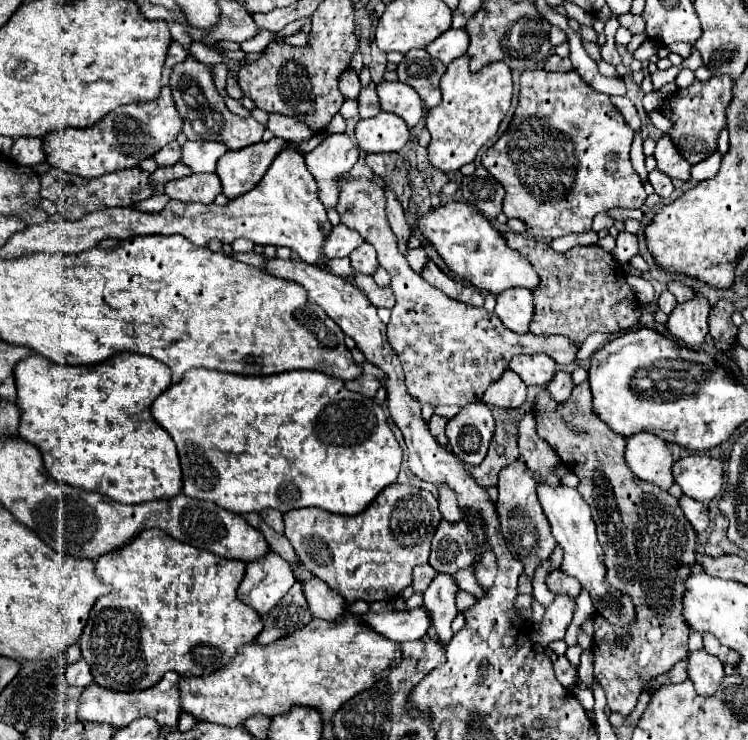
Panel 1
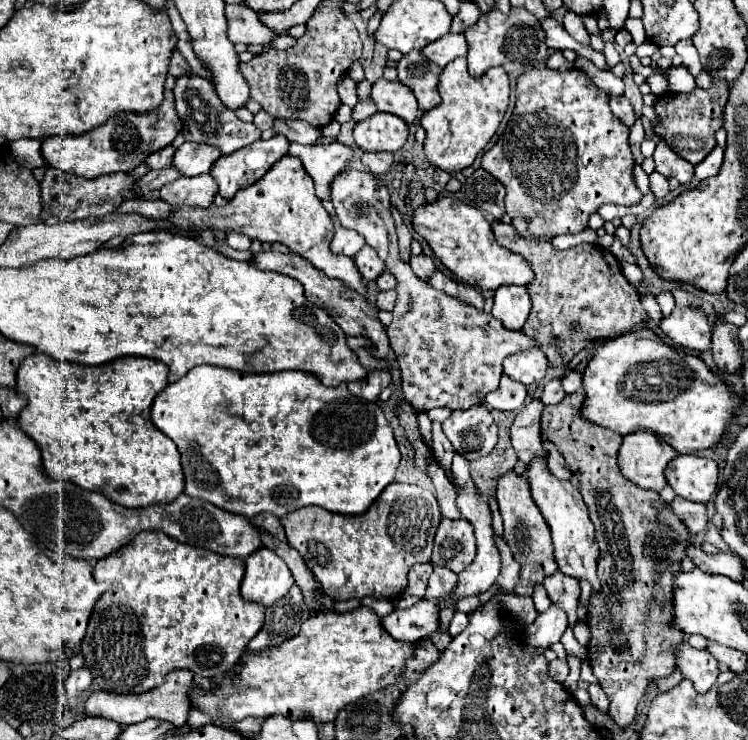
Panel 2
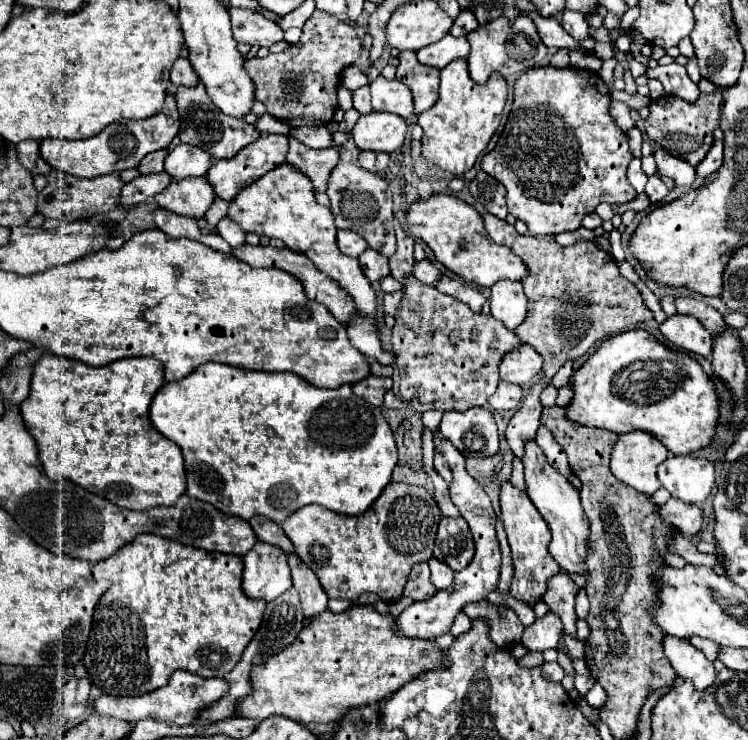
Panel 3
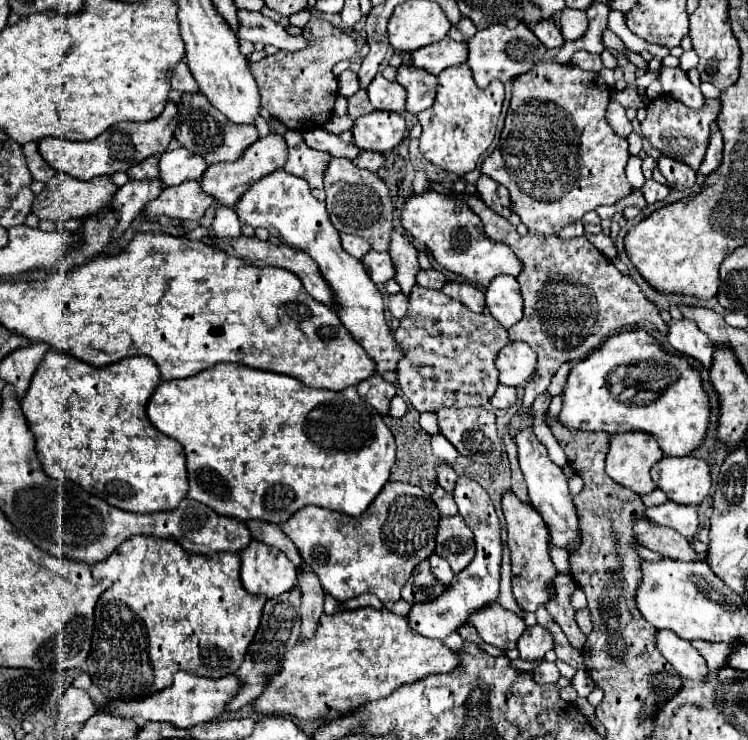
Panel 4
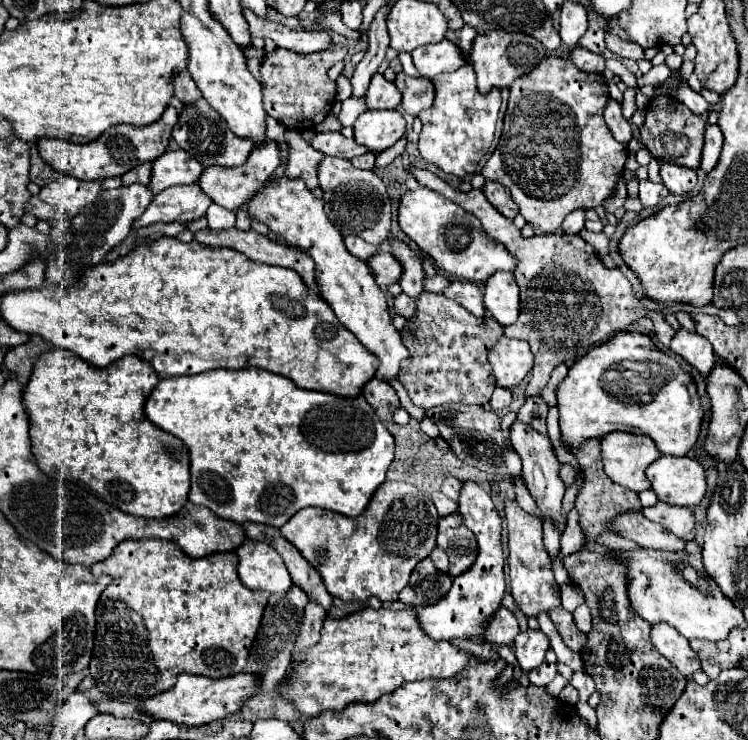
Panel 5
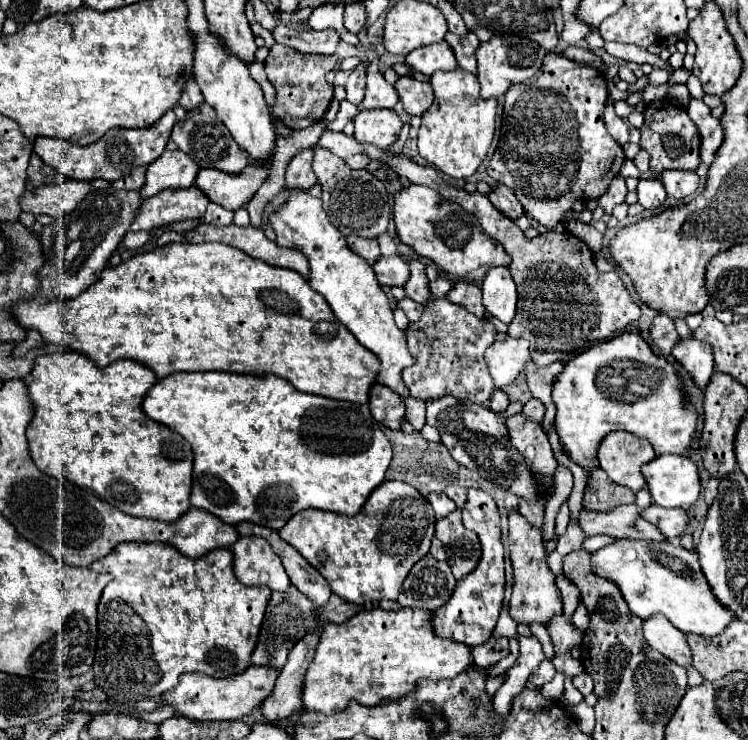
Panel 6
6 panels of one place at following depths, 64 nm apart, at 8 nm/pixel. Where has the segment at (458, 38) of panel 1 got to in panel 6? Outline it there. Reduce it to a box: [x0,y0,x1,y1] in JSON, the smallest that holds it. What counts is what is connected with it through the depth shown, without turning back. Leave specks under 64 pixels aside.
[406,40,456,76]

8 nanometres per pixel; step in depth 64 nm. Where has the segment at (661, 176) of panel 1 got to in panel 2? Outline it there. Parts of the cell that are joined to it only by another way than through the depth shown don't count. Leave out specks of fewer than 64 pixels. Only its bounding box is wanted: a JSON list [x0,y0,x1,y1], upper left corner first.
[650,172,670,200]

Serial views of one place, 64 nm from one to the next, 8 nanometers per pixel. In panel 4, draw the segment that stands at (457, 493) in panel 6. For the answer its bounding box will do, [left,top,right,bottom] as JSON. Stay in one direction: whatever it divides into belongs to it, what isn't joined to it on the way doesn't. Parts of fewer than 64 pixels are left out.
[438,466,458,494]

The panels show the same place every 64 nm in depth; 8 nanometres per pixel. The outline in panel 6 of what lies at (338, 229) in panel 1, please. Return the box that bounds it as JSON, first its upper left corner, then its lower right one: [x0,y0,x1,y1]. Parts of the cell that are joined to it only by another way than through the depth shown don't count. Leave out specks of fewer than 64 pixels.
[348,236,380,262]

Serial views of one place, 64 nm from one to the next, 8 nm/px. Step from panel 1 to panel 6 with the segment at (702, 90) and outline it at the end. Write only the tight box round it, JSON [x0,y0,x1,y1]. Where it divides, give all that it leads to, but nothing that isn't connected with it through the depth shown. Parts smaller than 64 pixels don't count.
[640,100,700,176]

